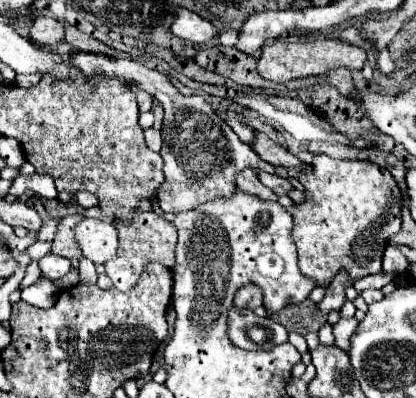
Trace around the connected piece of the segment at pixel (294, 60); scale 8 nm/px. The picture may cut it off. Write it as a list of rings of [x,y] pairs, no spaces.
[[[280,38],[266,40],[262,46],[264,54],[258,60],[258,72],[272,82],[286,82],[292,78],[302,78],[302,76],[314,76],[314,74],[324,74],[328,70],[334,70],[338,66],[350,68],[350,70],[360,70],[368,58],[368,54],[348,42],[342,42],[338,38],[324,38],[324,40],[314,40],[314,42],[298,42],[298,44],[288,44],[282,42]]]

